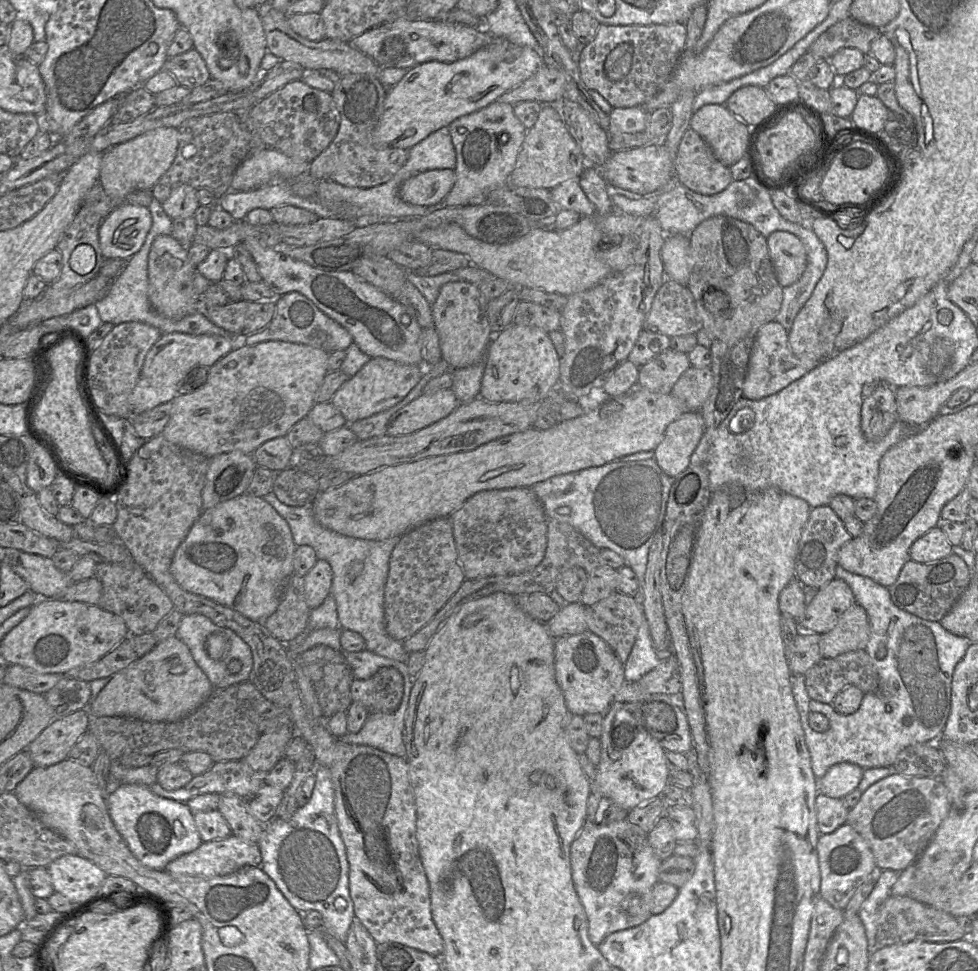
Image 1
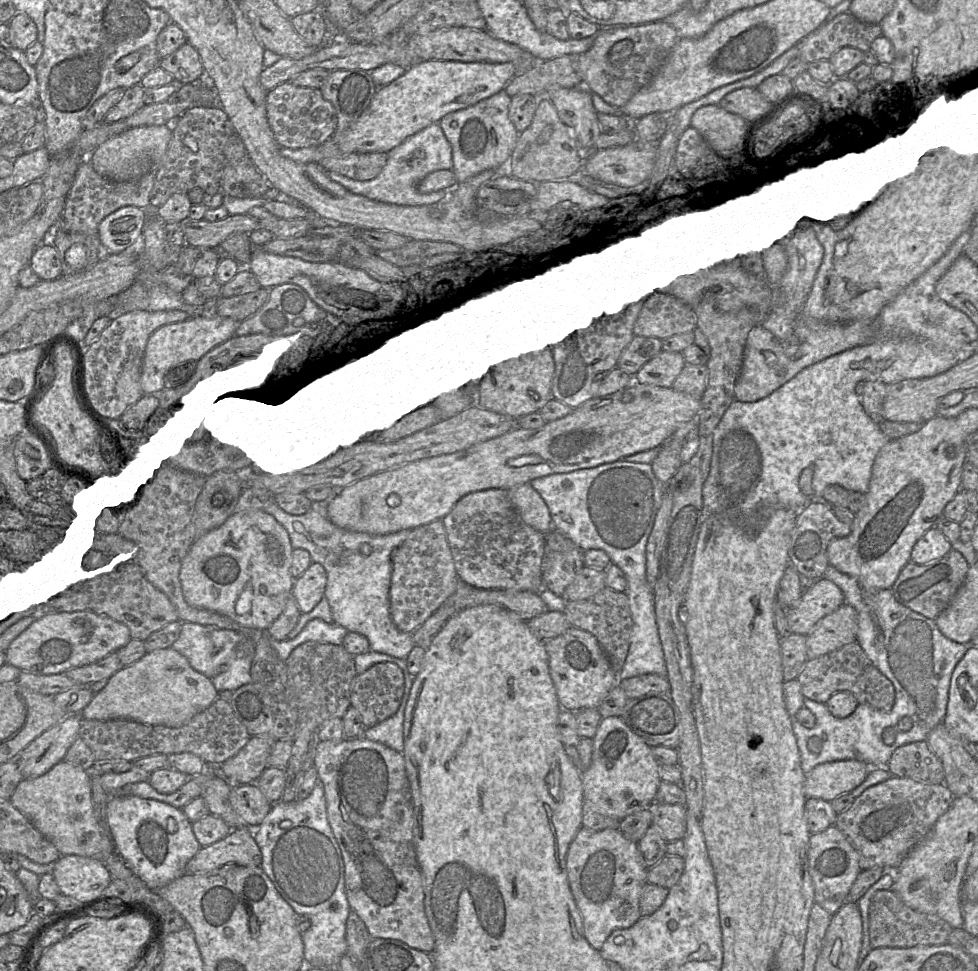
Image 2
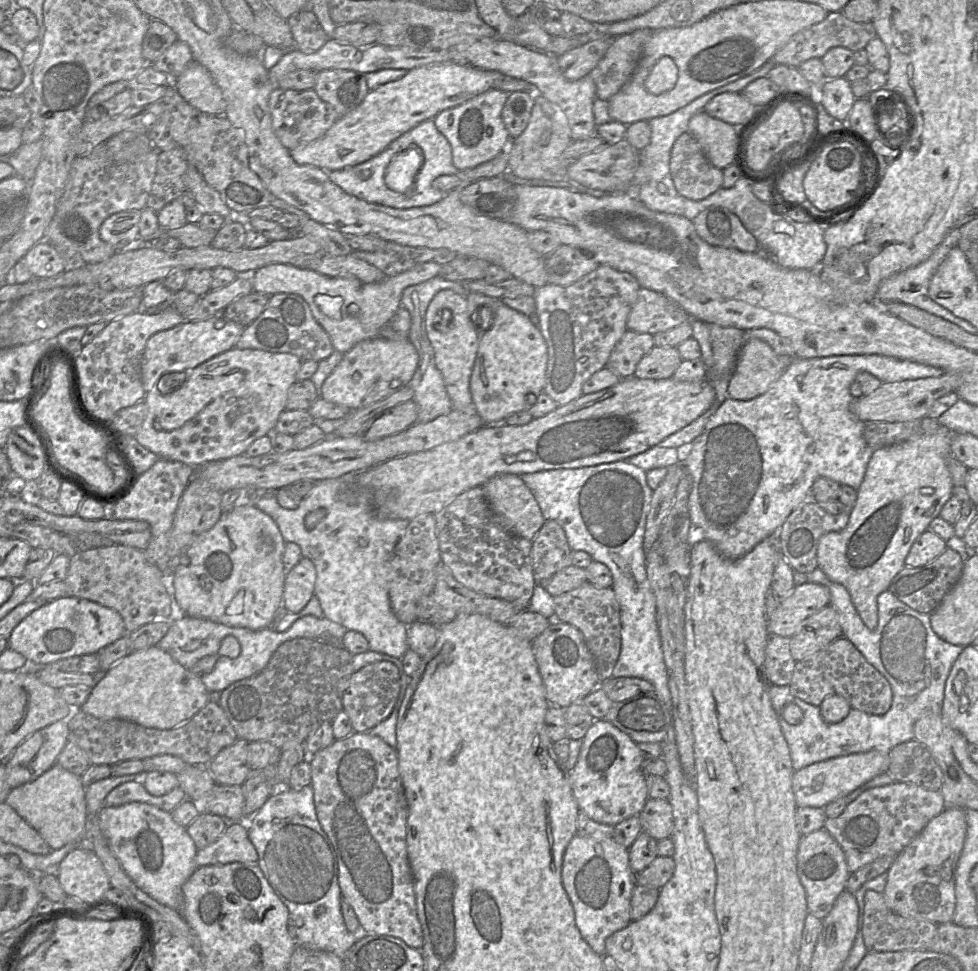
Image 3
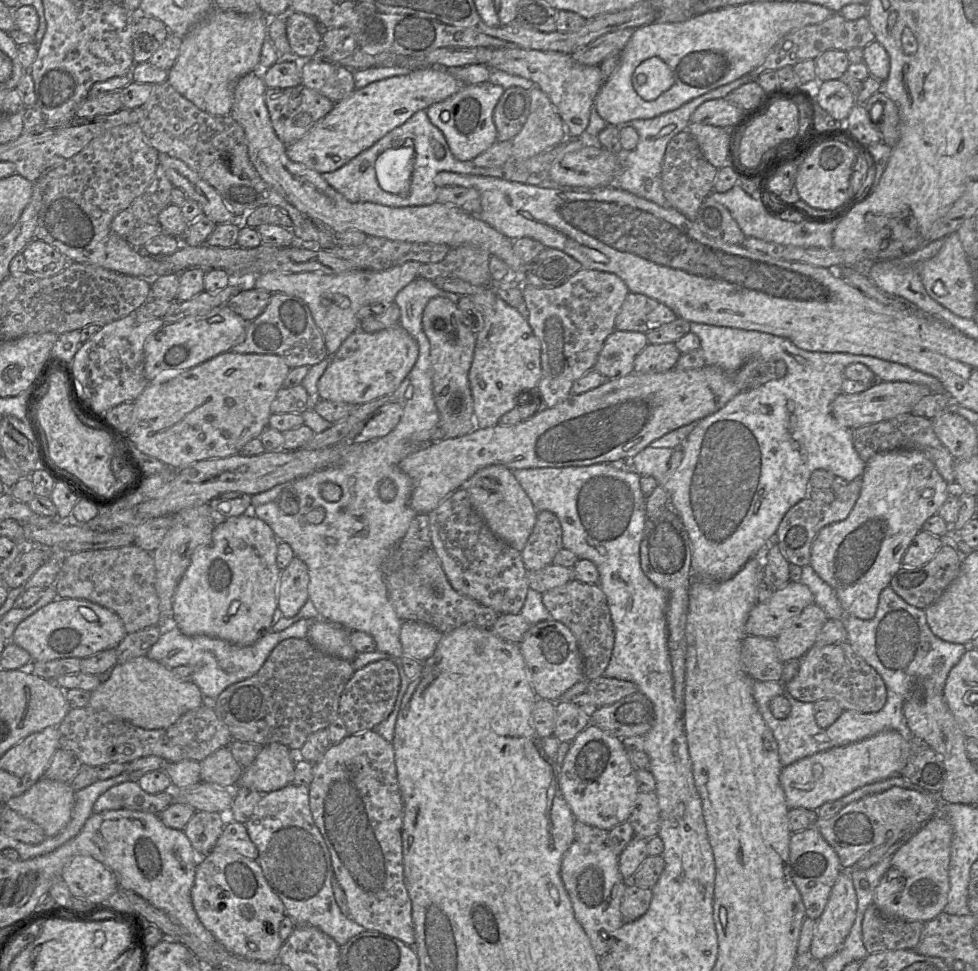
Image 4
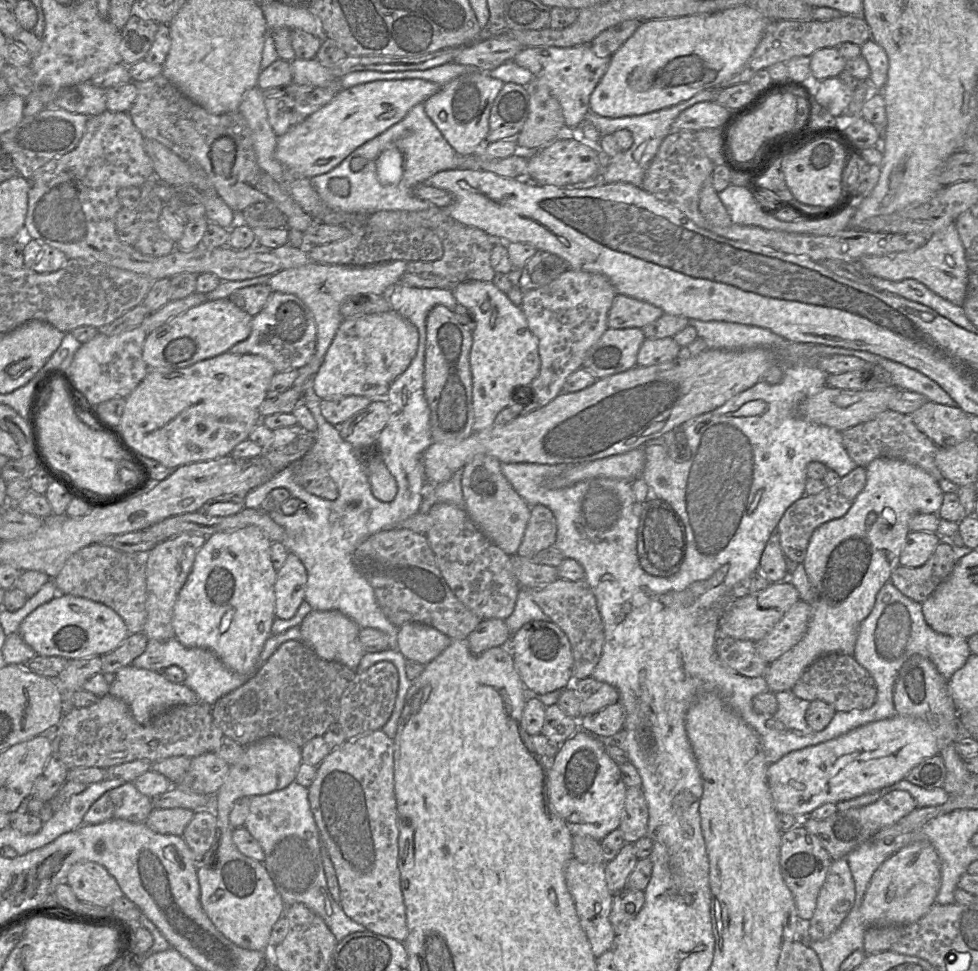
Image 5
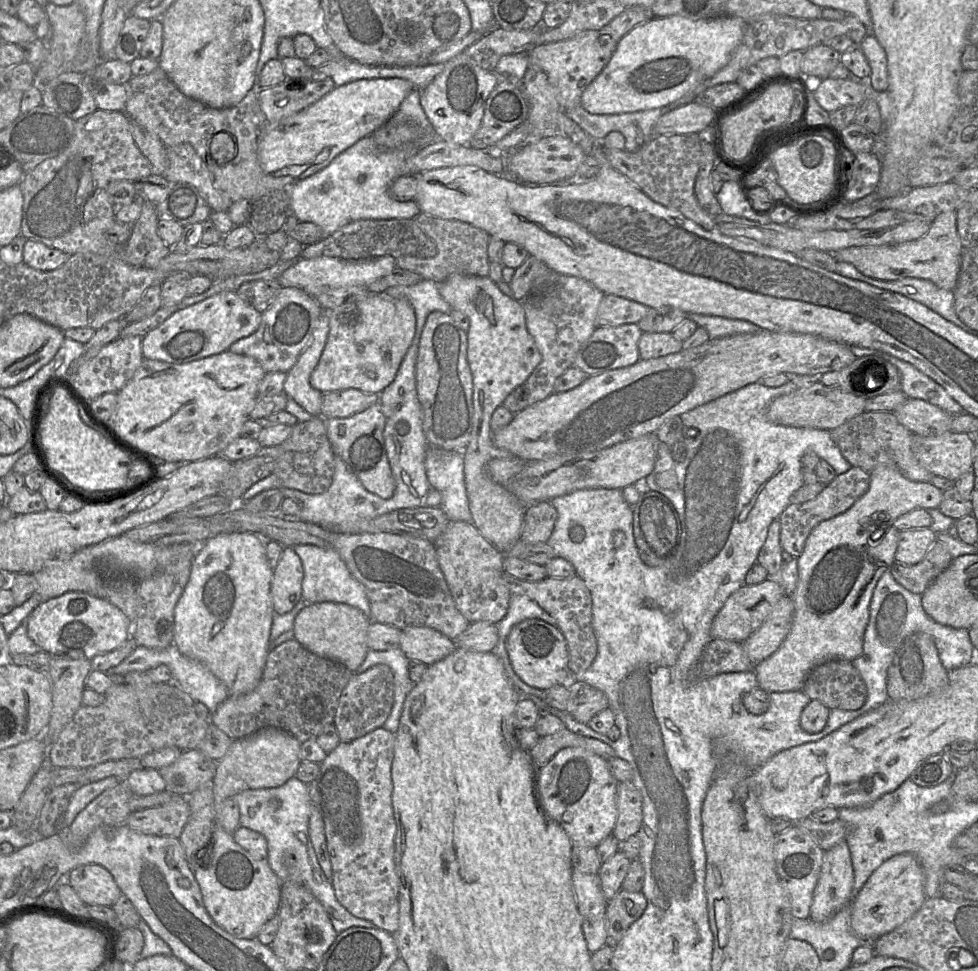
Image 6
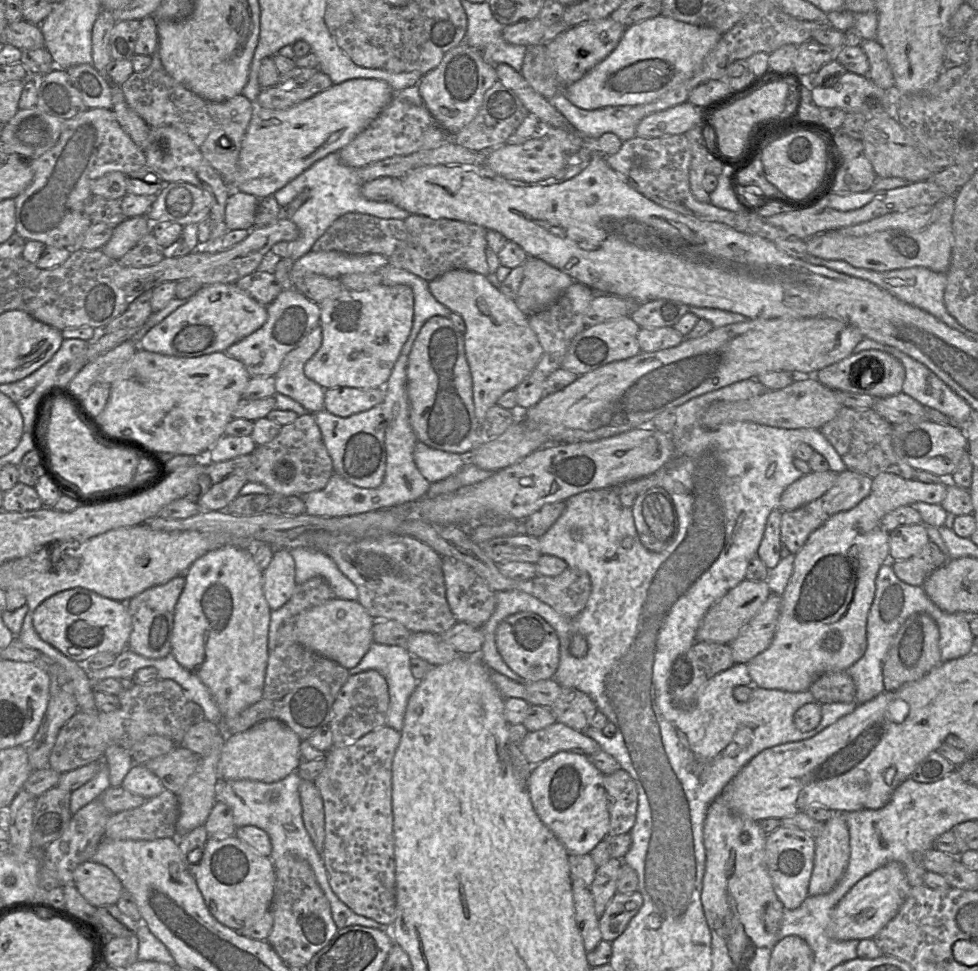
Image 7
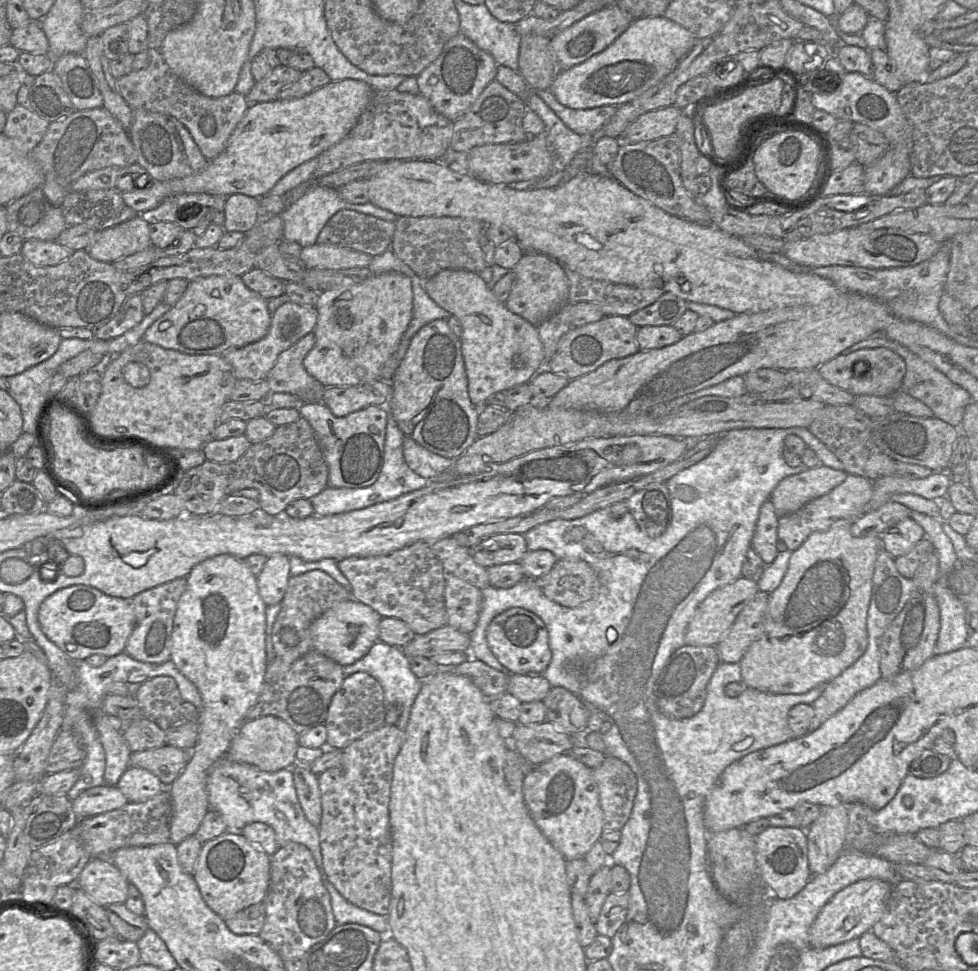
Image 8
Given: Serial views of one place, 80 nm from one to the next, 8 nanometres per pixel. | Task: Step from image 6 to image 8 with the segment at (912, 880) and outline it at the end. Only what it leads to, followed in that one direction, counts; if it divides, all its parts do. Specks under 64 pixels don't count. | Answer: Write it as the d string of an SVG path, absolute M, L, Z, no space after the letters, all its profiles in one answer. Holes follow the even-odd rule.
M870 878L851 884L835 894L818 913L809 929L810 945L822 949L860 938L864 933L872 931L886 911L892 889L893 885Z

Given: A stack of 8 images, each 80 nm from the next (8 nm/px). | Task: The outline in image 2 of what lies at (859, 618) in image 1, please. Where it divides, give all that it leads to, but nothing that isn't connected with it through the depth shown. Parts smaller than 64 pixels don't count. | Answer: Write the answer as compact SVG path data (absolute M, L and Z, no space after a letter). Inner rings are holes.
M844 603L833 613L823 617L806 635L808 660L857 642L857 631L858 613L854 607Z

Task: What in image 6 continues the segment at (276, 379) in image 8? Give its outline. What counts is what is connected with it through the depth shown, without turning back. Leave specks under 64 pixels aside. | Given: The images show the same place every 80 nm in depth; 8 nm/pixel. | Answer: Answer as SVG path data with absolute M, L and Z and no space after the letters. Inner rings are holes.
M322 311L311 340L295 365L287 372L283 392L312 416L321 416L323 393L310 384L310 375L317 366L329 334L329 316Z

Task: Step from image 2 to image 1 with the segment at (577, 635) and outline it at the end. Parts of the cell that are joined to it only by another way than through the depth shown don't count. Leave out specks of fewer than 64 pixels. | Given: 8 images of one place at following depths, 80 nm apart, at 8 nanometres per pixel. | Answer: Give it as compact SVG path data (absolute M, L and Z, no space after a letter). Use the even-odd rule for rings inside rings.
M590 631L555 638L555 676L572 715L605 714L625 682L624 665L609 645Z

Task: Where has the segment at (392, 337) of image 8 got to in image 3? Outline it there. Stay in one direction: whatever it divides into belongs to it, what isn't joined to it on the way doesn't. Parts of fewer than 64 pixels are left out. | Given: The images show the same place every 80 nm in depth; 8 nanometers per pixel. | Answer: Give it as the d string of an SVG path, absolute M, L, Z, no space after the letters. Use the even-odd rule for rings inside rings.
M375 337L358 342L343 354L341 362L321 387L321 398L356 410L380 401L407 387L419 363L415 346L409 341Z

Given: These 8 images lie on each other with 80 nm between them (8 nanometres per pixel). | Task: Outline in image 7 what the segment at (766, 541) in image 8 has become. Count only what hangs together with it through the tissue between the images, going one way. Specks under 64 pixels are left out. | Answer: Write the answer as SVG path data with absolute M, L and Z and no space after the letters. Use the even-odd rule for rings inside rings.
M774 509L766 523L765 531L757 555L768 570L773 569L781 560L781 509Z

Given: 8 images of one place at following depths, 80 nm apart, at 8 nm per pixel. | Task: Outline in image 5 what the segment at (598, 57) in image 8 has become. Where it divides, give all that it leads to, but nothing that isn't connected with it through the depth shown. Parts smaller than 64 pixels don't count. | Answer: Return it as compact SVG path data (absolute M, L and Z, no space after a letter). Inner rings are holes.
M737 6L713 13L696 14L676 18L651 19L641 22L640 26L636 29L633 35L628 38L625 43L611 56L606 73L601 78L595 90L590 96L590 111L599 116L608 118L643 115L677 105L683 101L690 99L697 93L707 88L718 88L721 82L731 78L747 63L757 45L759 44L762 35L770 21L776 20L770 20L754 8L748 6Z

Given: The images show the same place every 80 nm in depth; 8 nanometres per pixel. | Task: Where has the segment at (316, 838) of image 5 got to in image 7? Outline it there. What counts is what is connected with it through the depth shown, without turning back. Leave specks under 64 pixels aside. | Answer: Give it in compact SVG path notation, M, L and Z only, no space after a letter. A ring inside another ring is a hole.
M296 772L273 783L254 780L223 780L219 778L215 786L215 803L222 802L230 807L236 828L252 825L262 829L269 835L272 845L272 852L269 858L273 862L284 855L291 854L305 860L309 864L318 885L329 901L331 915L338 929L352 925L361 925L387 931L389 929L388 926L354 913L333 892L323 860L303 823L299 794L300 782L301 778Z

